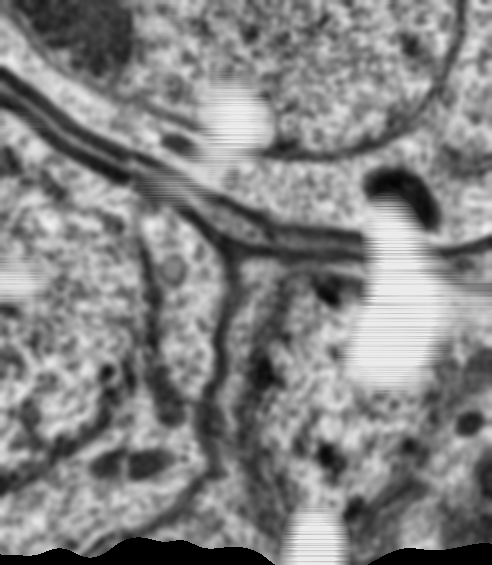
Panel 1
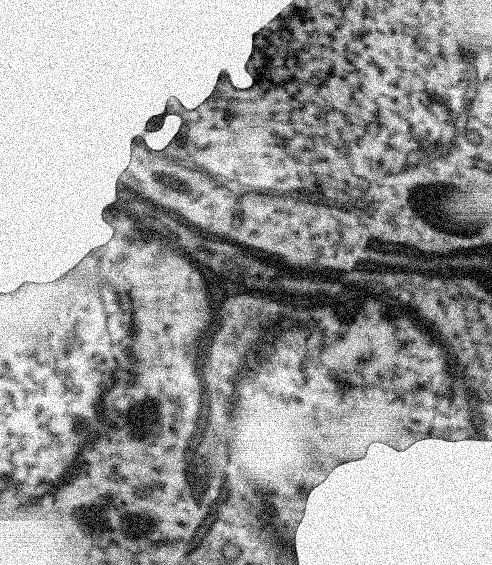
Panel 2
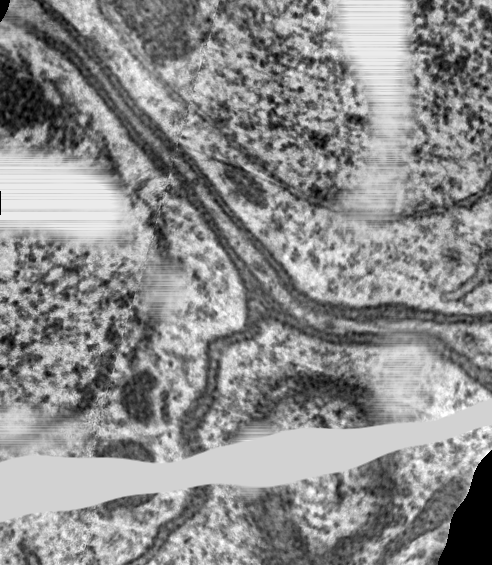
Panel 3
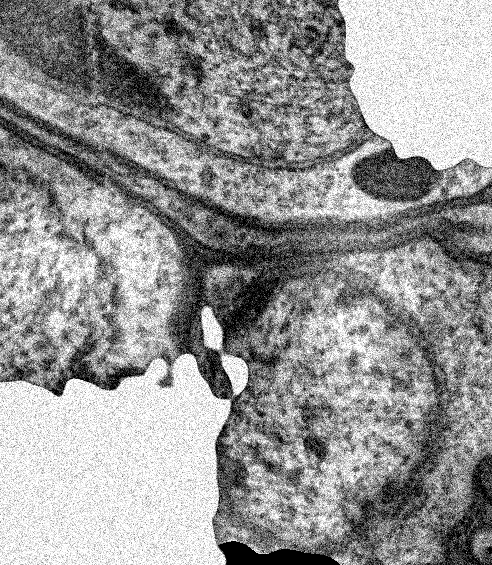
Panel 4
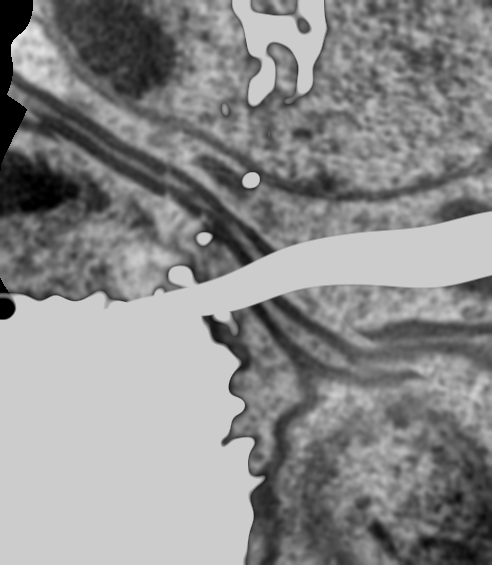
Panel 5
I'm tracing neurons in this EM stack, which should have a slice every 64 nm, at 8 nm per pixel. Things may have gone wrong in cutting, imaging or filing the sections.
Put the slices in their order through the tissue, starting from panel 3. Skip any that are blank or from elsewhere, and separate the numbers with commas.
3, 5, 1, 2, 4

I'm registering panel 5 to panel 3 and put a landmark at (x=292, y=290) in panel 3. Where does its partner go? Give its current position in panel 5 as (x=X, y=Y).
(x=345, y=354)

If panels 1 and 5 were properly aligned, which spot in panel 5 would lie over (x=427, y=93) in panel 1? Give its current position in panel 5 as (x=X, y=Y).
(x=478, y=154)

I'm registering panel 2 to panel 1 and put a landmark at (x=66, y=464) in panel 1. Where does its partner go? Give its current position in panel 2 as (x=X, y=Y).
(x=54, y=507)

